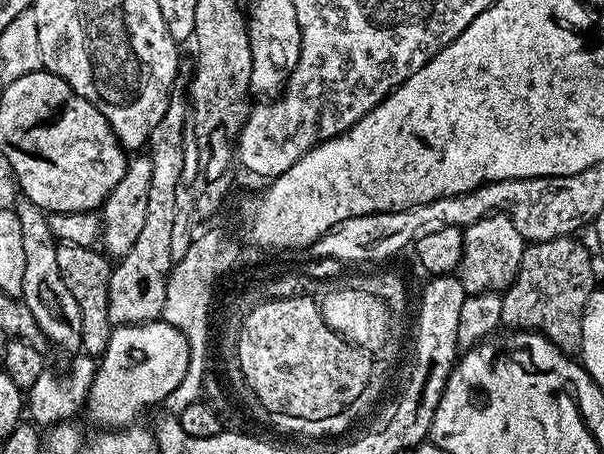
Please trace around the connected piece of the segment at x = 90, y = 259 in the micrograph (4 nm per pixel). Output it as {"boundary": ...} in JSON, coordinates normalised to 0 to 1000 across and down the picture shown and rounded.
{"boundary":[[[98,537],[93,553],[93,581],[99,586],[99,606],[113,641],[119,641],[119,659],[132,676],[132,738],[136,740],[134,775],[157,791],[167,789],[179,764],[184,714],[179,703],[179,632],[185,599],[184,568],[174,555],[156,544],[126,544]]]}

